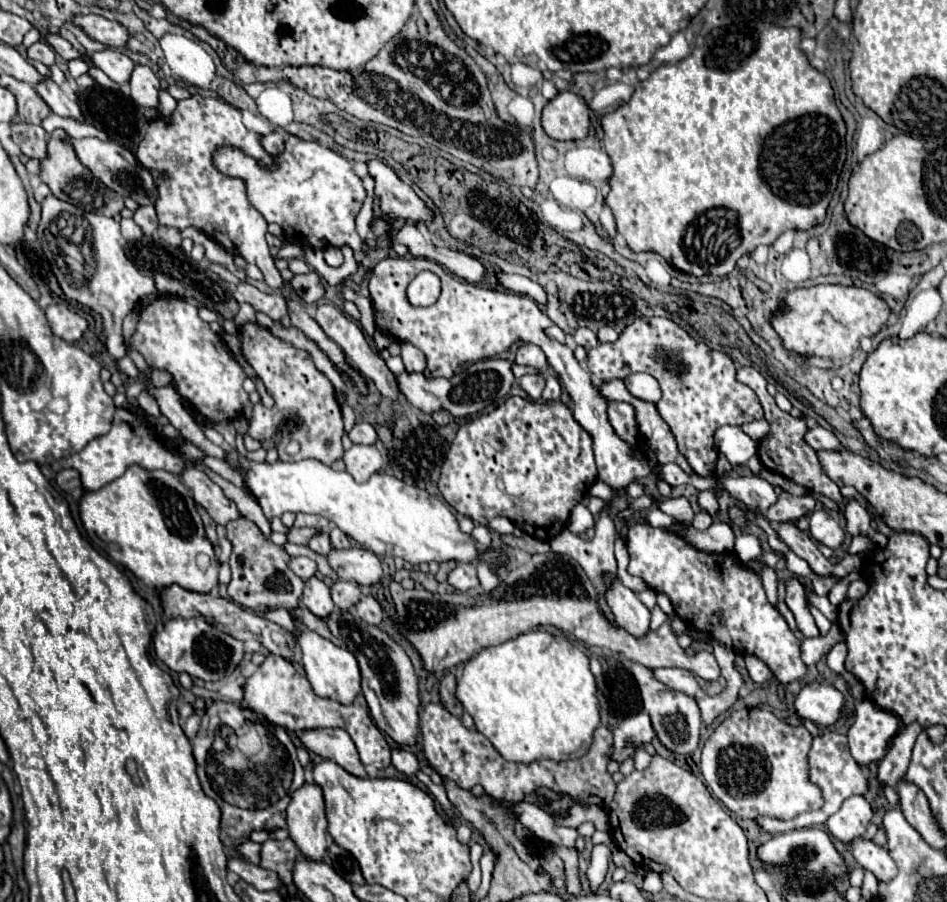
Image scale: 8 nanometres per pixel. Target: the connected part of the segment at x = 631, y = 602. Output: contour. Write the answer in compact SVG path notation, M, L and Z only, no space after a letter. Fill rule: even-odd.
M613 580L613 584L609 586L607 602L611 606L611 612L615 614L617 624L625 632L635 638L645 638L645 634L649 634L649 608L635 596L635 592L625 588L619 580Z

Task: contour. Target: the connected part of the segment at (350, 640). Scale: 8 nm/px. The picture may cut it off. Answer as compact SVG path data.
M299 606L297 610L293 610L293 614L309 630L317 632L319 636L355 654L361 668L363 696L367 700L373 722L397 746L401 748L415 746L419 736L419 682L405 650L397 642L393 642L381 628L367 626L365 622L361 622L361 618L357 618L351 612L343 612L335 608L325 622L313 616L305 606Z

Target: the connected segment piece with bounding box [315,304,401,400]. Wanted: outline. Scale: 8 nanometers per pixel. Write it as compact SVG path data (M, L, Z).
M319 304L317 310L315 310L315 320L317 320L317 324L325 330L325 334L327 334L329 338L333 338L333 340L343 348L343 352L347 354L347 358L349 358L367 378L371 378L371 380L375 382L377 390L379 390L385 398L397 400L397 398L401 396L401 392L397 390L397 376L385 366L385 360L379 358L379 356L371 350L371 346L367 344L367 340L365 340L361 328L359 328L351 318L347 318L347 316L345 316L337 306L333 306L333 304Z

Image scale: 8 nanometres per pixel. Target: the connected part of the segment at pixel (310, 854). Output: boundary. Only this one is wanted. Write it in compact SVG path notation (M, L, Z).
M305 784L301 790L293 792L287 808L287 826L291 840L297 844L299 852L305 854L305 858L325 858L327 818L319 786Z

